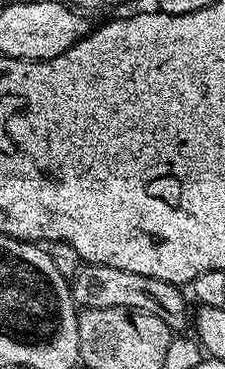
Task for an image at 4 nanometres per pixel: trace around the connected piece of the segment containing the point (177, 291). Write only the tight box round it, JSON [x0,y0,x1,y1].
[71,264,190,332]

